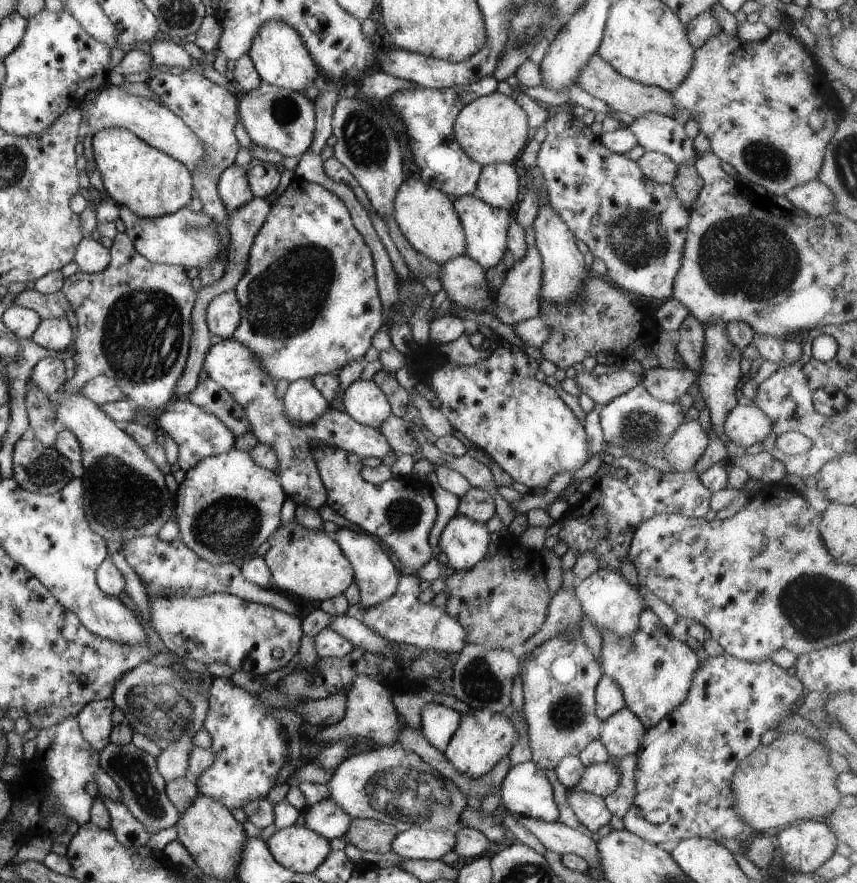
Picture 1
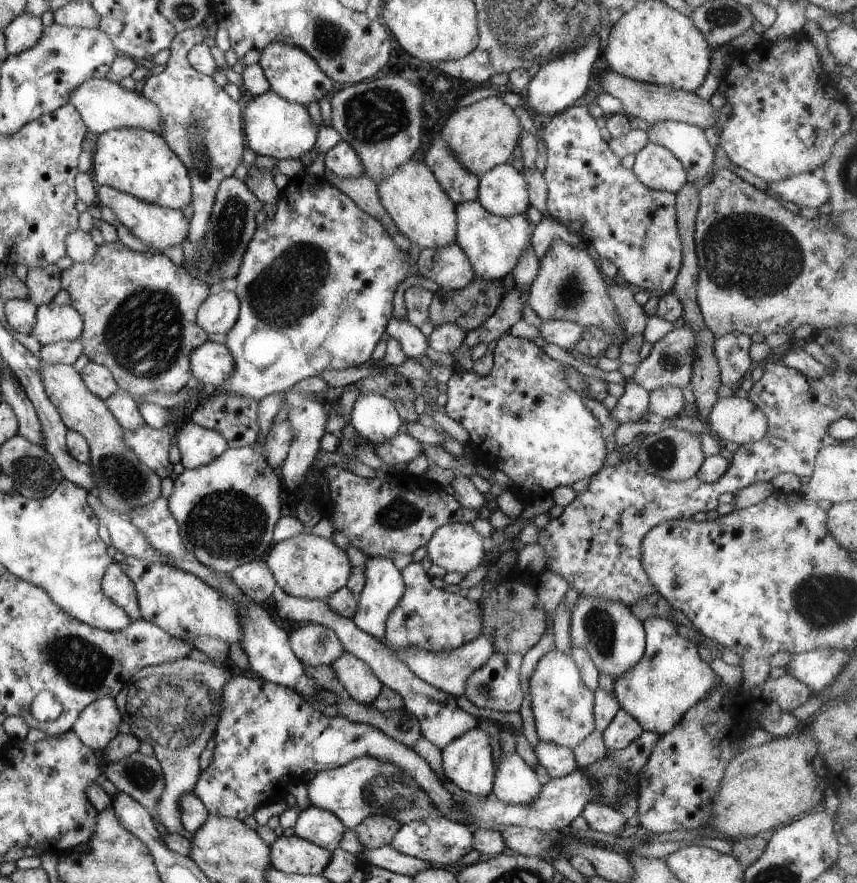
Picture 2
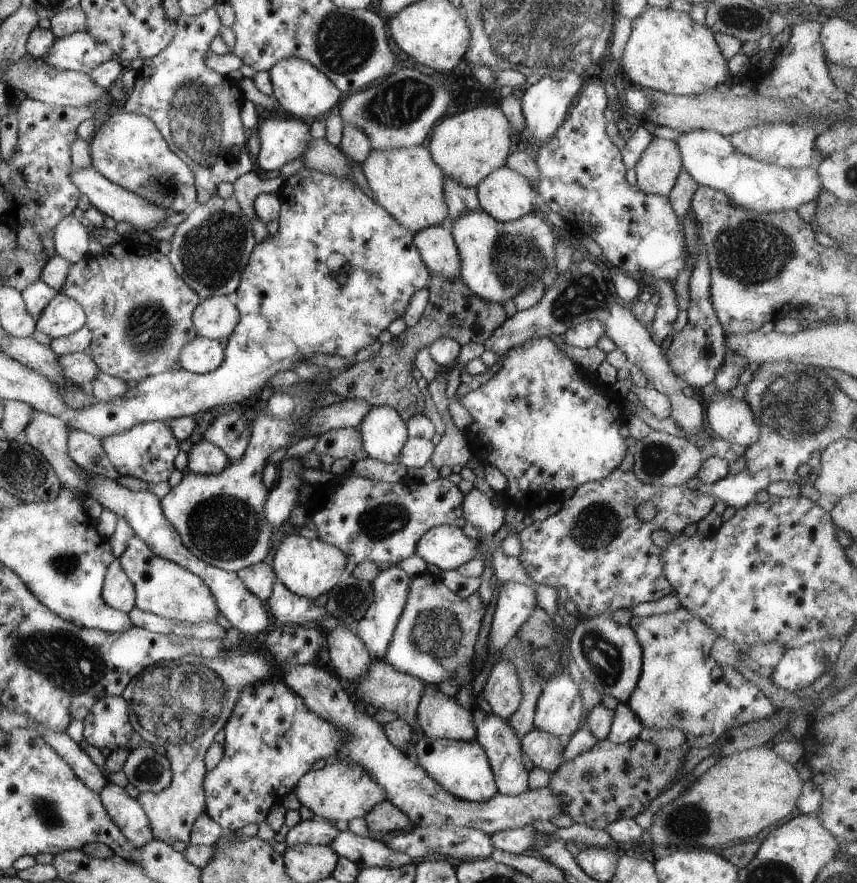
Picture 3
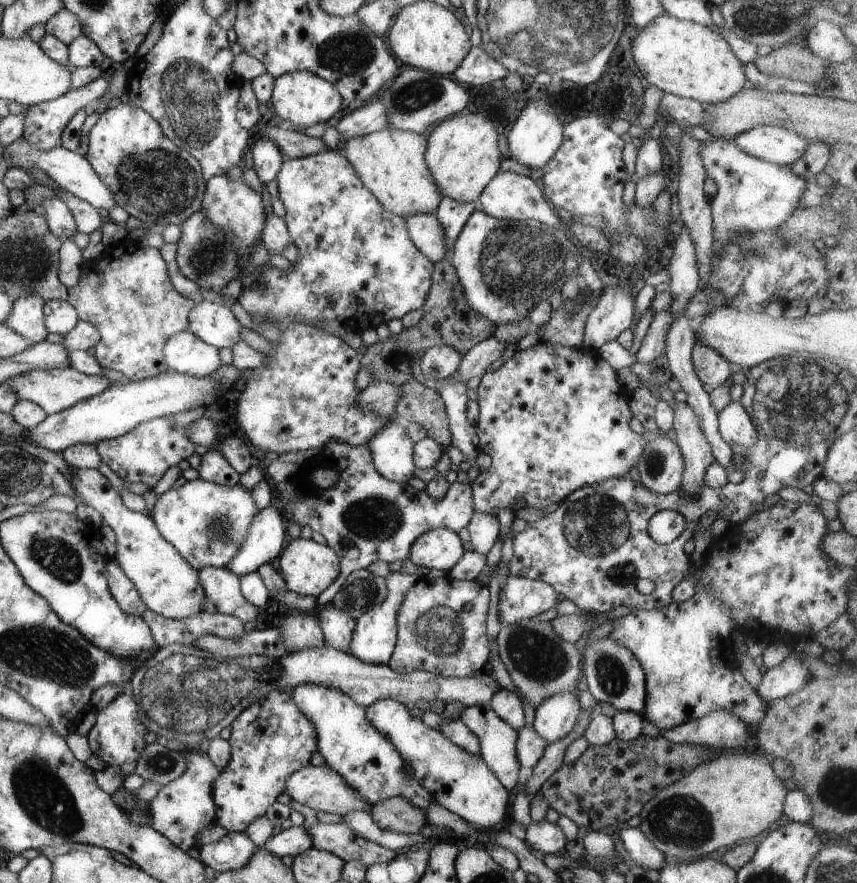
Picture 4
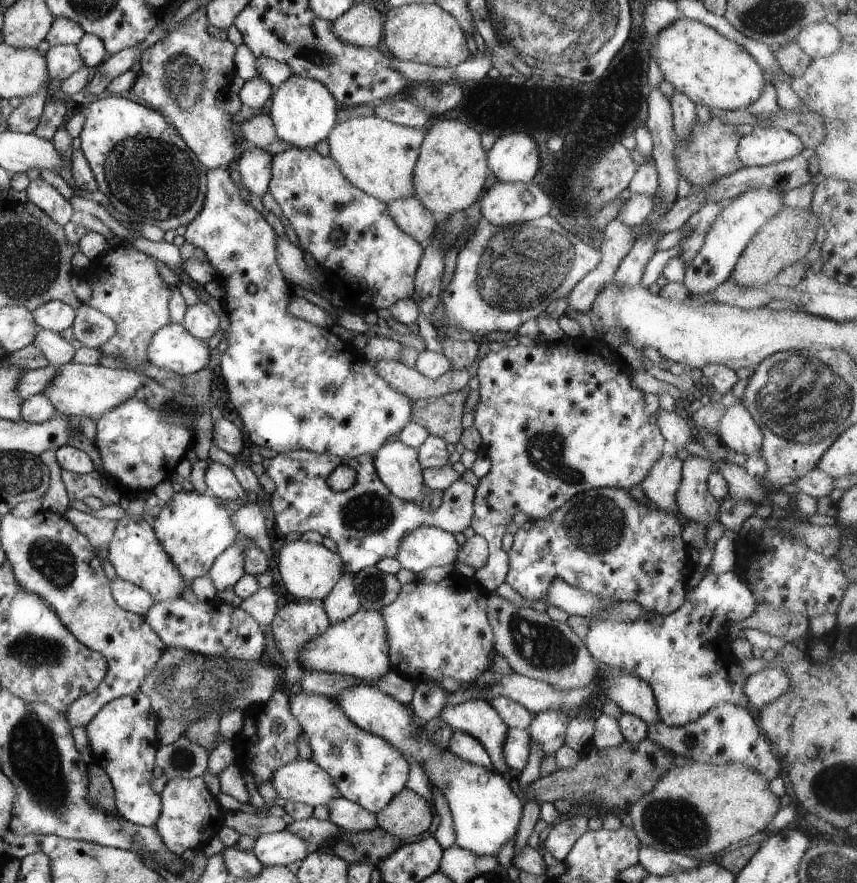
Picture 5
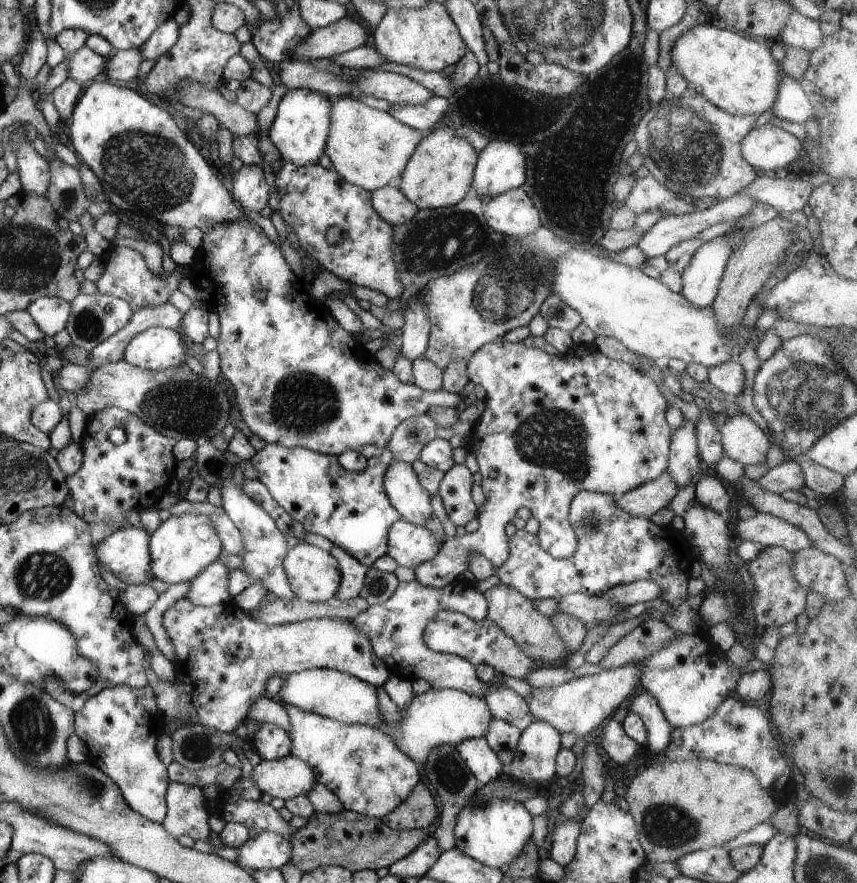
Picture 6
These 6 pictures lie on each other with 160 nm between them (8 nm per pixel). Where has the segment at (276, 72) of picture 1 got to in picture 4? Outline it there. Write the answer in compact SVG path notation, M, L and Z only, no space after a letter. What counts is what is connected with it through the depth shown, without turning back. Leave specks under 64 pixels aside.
M307 70L287 72L273 82L272 104L280 117L296 126L314 126L334 121L334 114L340 110L342 95L327 80Z

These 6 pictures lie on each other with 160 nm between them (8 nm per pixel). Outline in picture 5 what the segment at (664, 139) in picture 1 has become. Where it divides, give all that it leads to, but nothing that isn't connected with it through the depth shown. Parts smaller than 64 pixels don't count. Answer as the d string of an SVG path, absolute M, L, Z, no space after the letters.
M756 187L722 204L719 215L708 229L702 248L685 270L682 283L686 285L690 295L706 294L731 278L732 271L751 238L785 208L783 192L770 187Z

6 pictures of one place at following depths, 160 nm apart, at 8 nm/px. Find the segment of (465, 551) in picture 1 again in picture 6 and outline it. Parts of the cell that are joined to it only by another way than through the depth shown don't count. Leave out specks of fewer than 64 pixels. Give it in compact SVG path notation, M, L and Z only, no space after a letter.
M396 521L388 531L388 552L398 565L408 568L432 560L441 549L443 542L438 535L424 525Z

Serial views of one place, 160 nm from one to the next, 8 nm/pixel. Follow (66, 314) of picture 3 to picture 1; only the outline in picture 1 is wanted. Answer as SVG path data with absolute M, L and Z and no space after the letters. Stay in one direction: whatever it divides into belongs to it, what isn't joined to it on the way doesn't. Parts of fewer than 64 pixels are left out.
M66 317L64 319L42 318L40 326L31 339L46 350L61 352L72 346L74 342L73 328Z

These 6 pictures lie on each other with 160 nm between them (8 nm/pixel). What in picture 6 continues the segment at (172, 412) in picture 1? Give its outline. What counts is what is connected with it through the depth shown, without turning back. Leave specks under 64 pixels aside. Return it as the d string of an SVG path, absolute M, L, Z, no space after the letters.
M226 479L219 489L223 509L242 533L243 547L240 556L245 562L247 575L251 576L253 584L260 584L268 593L274 593L277 597L286 600L296 597L283 567L289 549L288 541L278 530L272 517L257 502L254 502L234 479Z

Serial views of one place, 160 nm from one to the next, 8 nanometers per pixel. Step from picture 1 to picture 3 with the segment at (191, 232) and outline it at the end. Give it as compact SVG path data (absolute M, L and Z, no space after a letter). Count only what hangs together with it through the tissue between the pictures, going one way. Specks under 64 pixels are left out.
M92 166L81 171L73 170L71 179L79 188L81 194L84 194L90 200L92 206L97 208L104 217L113 218L117 223L126 222L126 224L131 224L138 231L148 232L149 230L156 230L156 228L162 227L162 224L166 222L166 218L172 214L163 206L155 205L153 202L142 198L139 194L110 182Z

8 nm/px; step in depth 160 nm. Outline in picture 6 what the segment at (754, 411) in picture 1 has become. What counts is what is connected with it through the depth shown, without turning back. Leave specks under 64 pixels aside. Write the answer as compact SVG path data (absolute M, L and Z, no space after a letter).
M745 413L728 416L719 431L726 457L740 464L766 462L771 442L766 432Z

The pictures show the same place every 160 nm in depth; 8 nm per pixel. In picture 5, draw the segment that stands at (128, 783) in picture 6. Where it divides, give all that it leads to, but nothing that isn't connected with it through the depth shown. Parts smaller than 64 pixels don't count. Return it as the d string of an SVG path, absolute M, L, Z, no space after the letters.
M136 692L111 700L85 726L94 762L106 771L113 784L118 814L134 824L147 827L154 827L162 812L160 795L150 787L160 745L156 736L159 721L148 696Z

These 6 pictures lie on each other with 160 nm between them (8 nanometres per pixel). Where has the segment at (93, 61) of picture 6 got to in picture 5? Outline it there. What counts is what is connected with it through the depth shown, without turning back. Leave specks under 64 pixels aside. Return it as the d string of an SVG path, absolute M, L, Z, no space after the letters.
M51 45L46 58L49 75L55 84L85 66L76 45Z

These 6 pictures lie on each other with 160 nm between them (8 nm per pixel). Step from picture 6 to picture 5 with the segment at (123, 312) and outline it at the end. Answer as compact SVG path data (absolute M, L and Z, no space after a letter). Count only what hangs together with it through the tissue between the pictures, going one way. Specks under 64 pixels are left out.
M82 302L72 323L73 339L82 346L98 349L116 332L117 324L109 316Z

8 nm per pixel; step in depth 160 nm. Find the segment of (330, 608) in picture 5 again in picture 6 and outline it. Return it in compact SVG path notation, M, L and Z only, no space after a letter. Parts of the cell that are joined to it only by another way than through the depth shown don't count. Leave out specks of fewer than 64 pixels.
M333 545L330 552L338 559L342 575L339 589L334 597L341 601L358 597L362 590L368 567L361 565L353 556L343 551L339 546Z

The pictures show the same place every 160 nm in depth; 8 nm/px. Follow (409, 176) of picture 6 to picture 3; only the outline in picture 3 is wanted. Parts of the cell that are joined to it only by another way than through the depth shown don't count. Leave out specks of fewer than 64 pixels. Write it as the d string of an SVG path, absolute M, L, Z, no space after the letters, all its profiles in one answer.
M499 105L475 107L474 109L444 116L432 130L428 149L443 173L465 187L475 187L493 170L505 166L512 138L510 121Z

